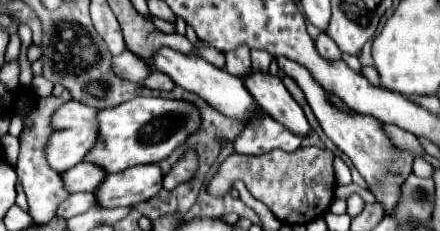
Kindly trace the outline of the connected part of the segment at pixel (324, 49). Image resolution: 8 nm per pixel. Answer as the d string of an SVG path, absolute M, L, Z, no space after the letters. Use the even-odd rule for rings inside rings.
M320 33L320 35L318 35L318 39L316 39L316 49L318 49L318 53L320 53L322 57L332 59L332 61L340 59L340 55L342 55L342 51L338 49L338 45L336 45L326 33Z

